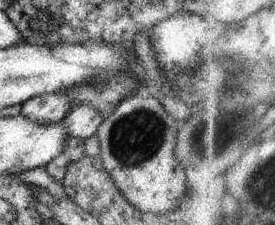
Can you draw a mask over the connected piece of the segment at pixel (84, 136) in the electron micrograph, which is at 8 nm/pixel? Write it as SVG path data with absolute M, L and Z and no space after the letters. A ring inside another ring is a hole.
M78 104L70 109L63 119L65 133L68 136L86 141L95 135L104 121L104 116L92 106Z

